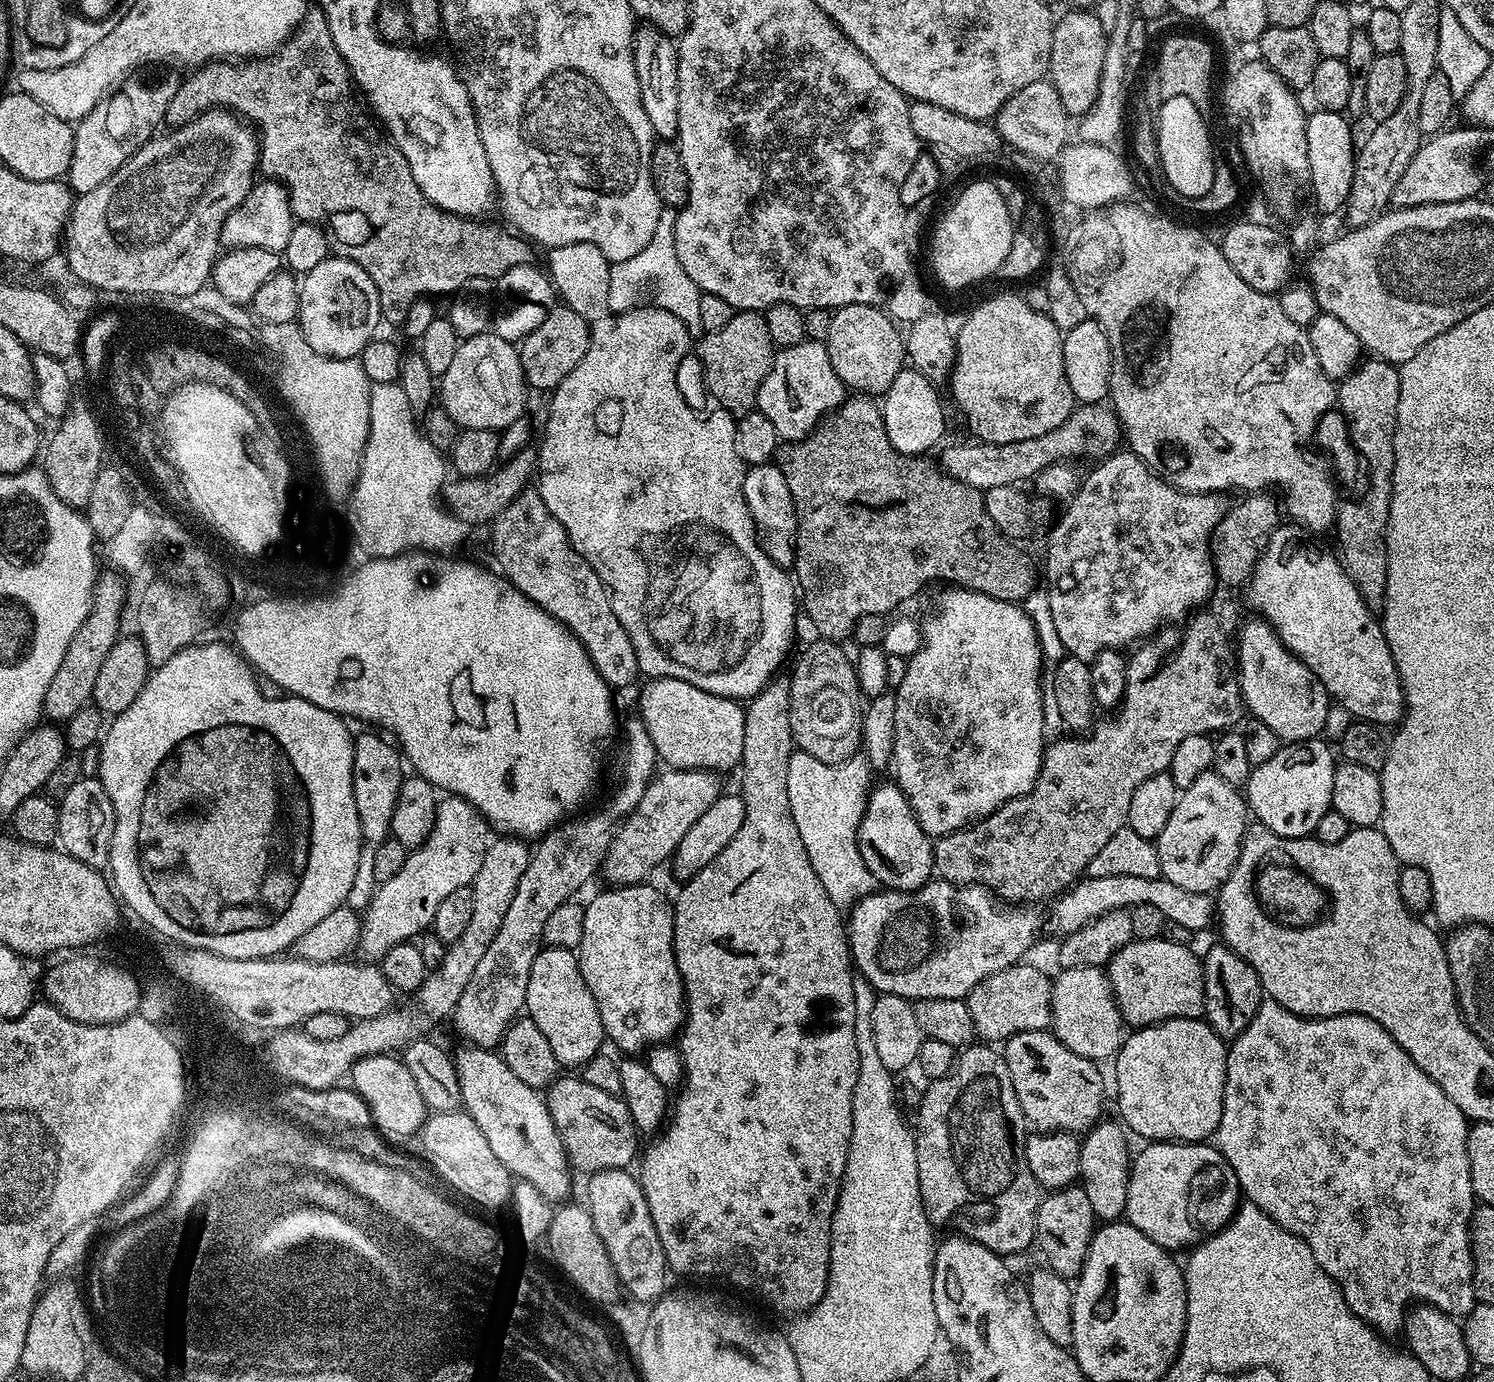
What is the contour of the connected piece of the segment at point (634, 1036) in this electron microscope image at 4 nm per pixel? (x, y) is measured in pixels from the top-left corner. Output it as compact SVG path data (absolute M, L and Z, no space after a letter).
M652 882L612 886L607 890L609 892L600 892L592 901L584 904L582 942L578 949L580 969L590 994L594 994L596 999L605 1037L613 1040L624 1054L640 1054L652 1045L671 1041L681 1031L686 1015L684 983L672 945L674 904Z

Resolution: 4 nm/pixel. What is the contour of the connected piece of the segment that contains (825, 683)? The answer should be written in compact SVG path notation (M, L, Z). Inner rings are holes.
M816 638L808 646L797 658L796 669L790 672L792 742L810 758L818 758L818 762L841 764L861 751L864 735L864 708L856 665L837 641Z

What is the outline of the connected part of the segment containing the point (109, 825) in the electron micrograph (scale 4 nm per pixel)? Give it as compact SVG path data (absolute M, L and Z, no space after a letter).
M98 778L80 779L58 801L56 813L58 814L56 839L63 852L78 858L78 862L86 862L86 866L91 868L107 869L116 819L110 794L106 794L102 782Z

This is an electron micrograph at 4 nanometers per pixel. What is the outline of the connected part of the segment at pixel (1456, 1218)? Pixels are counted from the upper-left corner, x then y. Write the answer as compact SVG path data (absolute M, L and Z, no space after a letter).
M1264 998L1261 999L1258 1010L1250 1022L1250 1026L1246 1026L1246 1030L1242 1030L1242 1034L1231 1041L1230 1047L1228 1048L1222 1118L1220 1119L1220 1125L1216 1127L1214 1144L1215 1147L1219 1148L1220 1153L1224 1155L1226 1162L1230 1162L1230 1166L1240 1183L1240 1191L1243 1199L1247 1203L1261 1208L1270 1218L1274 1218L1291 1236L1302 1238L1306 1242L1306 1246L1310 1246L1314 1258L1318 1258L1318 1266L1322 1266L1322 1270L1326 1270L1326 1274L1330 1279L1334 1283L1339 1284L1342 1294L1348 1303L1348 1309L1355 1316L1366 1321L1369 1326L1375 1328L1381 1337L1389 1338L1388 1336L1394 1335L1395 1332L1397 1335L1403 1329L1406 1309L1409 1306L1415 1305L1417 1302L1433 1304L1435 1308L1442 1310L1446 1315L1457 1318L1467 1316L1468 1311L1478 1303L1476 1291L1474 1290L1474 1282L1472 1281L1472 1233L1470 1231L1470 1225L1472 1223L1474 1197L1472 1195L1472 1179L1470 1178L1470 1162L1468 1158L1469 1127L1470 1121L1468 1117L1462 1114L1462 1110L1458 1110L1458 1106L1454 1106L1454 1102L1450 1102L1450 1098L1446 1098L1446 1094L1442 1094L1440 1087L1425 1072L1418 1070L1418 1066L1414 1066L1414 1058L1410 1058L1410 1054L1406 1054L1406 1050L1402 1050L1402 1046L1398 1046L1398 1042L1394 1042L1394 1038L1390 1038L1388 1031L1382 1026L1378 1026L1378 1022L1374 1022L1374 1018L1366 1018L1362 1014L1342 1014L1341 1016L1321 1016L1319 1018L1296 1016L1290 1010L1282 1007L1278 1002Z

